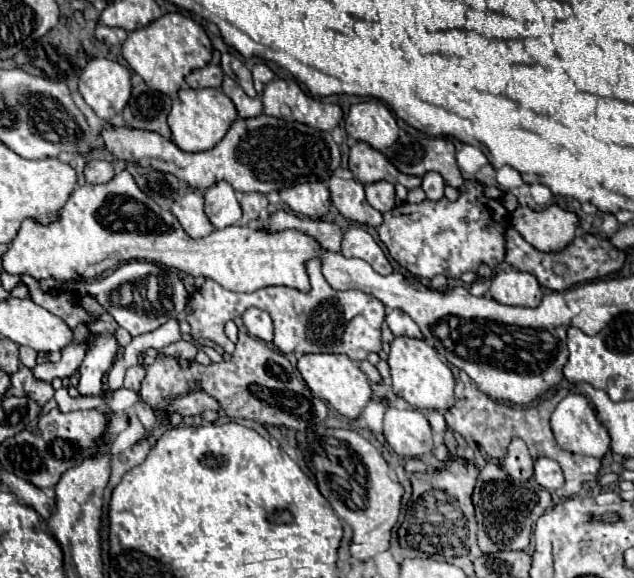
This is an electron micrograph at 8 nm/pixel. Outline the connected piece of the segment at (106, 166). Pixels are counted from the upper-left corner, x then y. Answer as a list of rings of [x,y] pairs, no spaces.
[[[90,161],[86,163],[86,169],[84,169],[84,177],[88,183],[104,183],[104,181],[110,181],[114,177],[114,165],[108,163],[108,161]]]

